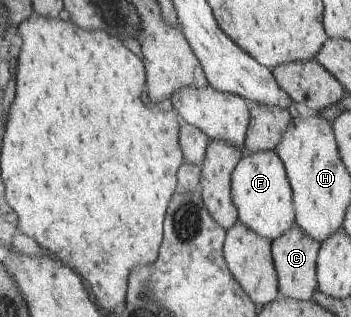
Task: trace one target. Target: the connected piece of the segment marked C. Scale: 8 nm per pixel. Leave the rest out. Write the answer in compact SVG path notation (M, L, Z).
M297 222L273 241L272 253L278 270L281 295L297 300L312 300L313 292L318 287L318 256L321 248L322 243L309 236Z

